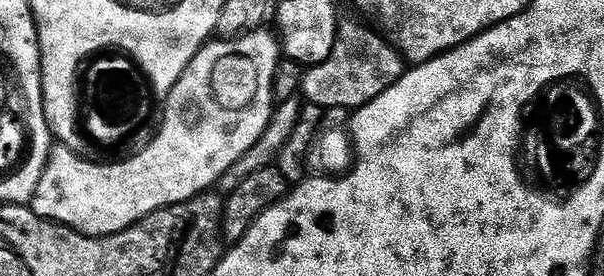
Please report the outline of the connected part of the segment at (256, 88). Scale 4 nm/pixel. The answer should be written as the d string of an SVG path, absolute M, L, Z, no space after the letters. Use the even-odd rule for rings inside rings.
M256 31L244 33L234 39L212 39L200 49L189 67L177 79L173 91L163 107L161 124L154 137L136 157L128 161L96 163L78 157L68 145L56 144L51 149L48 165L35 188L33 208L37 215L67 225L87 237L108 237L120 233L145 219L150 213L191 201L199 194L218 186L219 180L227 174L229 167L237 163L265 135L271 122L271 114L277 108L273 95L273 79L279 70L281 46L274 32ZM165 155L171 155L171 163L161 163Z

